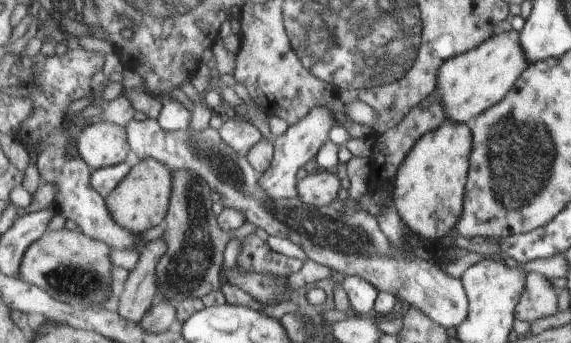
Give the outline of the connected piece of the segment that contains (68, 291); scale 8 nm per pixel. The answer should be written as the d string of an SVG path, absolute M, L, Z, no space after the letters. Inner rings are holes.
M80 229L49 230L28 249L20 276L47 290L57 301L71 304L75 311L104 309L114 296L113 249L111 244L96 240Z

